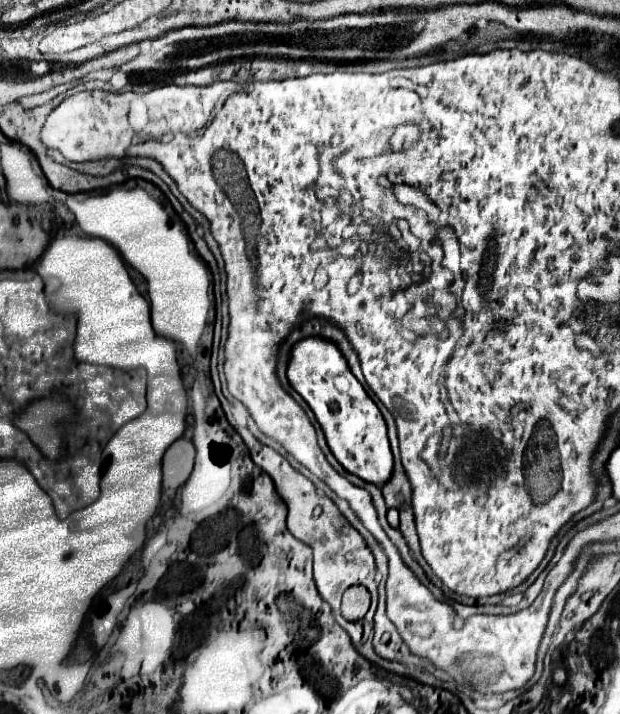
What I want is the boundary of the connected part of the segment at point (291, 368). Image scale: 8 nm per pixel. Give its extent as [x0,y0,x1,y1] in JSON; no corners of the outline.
[287,337,393,485]

